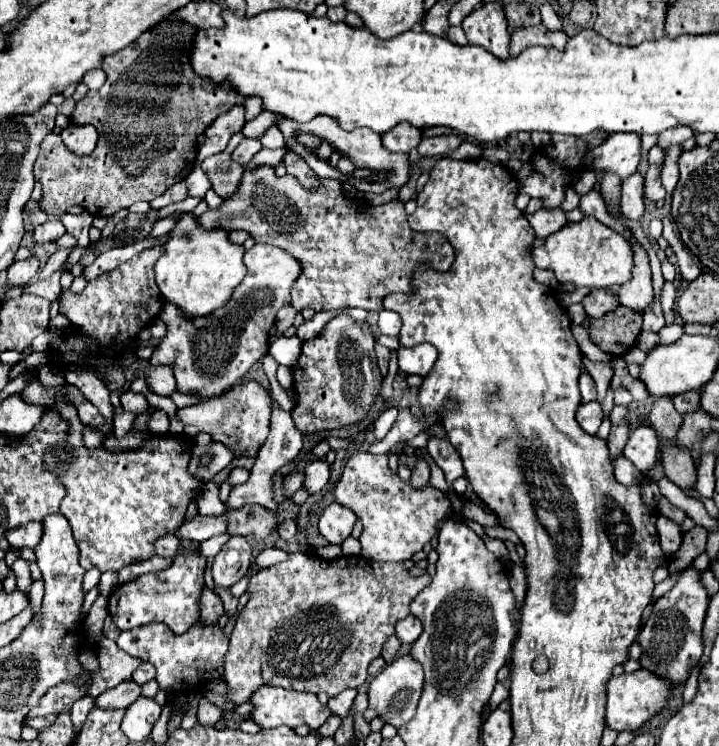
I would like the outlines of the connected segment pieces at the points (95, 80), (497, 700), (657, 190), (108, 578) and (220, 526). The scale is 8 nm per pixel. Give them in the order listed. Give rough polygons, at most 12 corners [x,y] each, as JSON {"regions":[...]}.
{"regions":[[[103,69],[83,77],[89,89],[99,89],[105,83]],[[497,683],[489,709],[497,709],[509,697],[509,685]],[[649,165],[645,175],[645,195],[651,201],[664,199],[660,173]],[[103,573],[99,595],[107,597],[117,587],[117,573]],[[227,517],[185,521],[177,535],[207,541],[227,533]]]}

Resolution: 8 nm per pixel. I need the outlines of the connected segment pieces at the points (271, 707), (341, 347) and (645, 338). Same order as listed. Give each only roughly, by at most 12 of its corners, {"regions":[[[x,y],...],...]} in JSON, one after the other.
{"regions":[[[263,685],[251,697],[259,727],[319,729],[317,695]],[[337,315],[291,367],[301,435],[367,417],[369,325]],[[641,331],[636,347],[650,351],[659,343],[656,332]]]}

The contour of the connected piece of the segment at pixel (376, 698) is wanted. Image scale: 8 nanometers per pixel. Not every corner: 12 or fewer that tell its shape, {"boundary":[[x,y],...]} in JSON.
{"boundary":[[411,655],[369,685],[369,707],[401,727],[415,715],[423,667]]}

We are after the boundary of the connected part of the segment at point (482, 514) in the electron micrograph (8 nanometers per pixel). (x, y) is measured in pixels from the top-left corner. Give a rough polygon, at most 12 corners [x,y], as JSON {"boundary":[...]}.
{"boundary":[[473,503],[463,515],[483,527],[499,527],[497,517]]}

